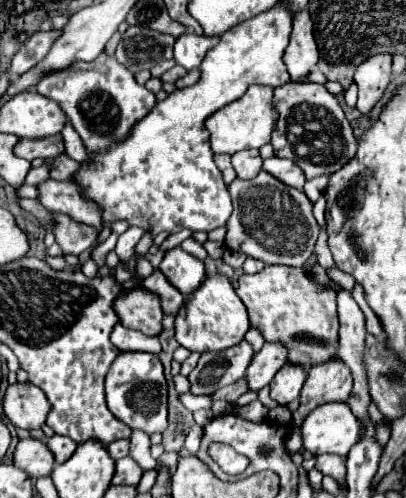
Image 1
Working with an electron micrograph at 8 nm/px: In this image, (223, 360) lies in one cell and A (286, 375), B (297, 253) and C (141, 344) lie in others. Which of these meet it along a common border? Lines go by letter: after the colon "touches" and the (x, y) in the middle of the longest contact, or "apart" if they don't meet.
A: apart
B: apart
C: apart

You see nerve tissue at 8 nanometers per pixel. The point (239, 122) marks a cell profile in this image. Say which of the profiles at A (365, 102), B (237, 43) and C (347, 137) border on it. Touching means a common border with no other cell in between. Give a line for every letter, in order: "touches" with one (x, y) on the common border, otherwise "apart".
A: apart
B: touches (226, 105)
C: touches (276, 115)

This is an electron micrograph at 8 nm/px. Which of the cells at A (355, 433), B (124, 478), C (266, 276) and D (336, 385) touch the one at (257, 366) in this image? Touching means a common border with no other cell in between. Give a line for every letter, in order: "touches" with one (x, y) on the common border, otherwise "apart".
A: apart
B: apart
C: touches (281, 345)
D: apart

